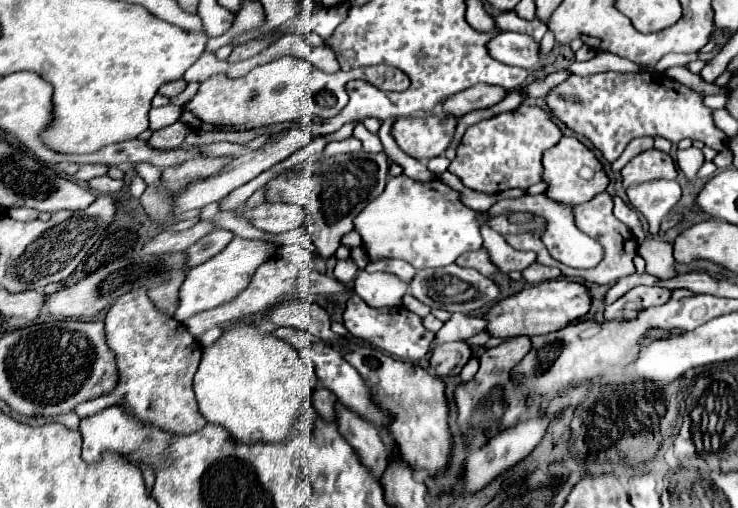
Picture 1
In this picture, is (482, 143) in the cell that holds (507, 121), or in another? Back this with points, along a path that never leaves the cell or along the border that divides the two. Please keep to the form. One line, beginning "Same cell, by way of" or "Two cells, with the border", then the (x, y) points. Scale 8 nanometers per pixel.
Same cell, by way of (495, 122)

